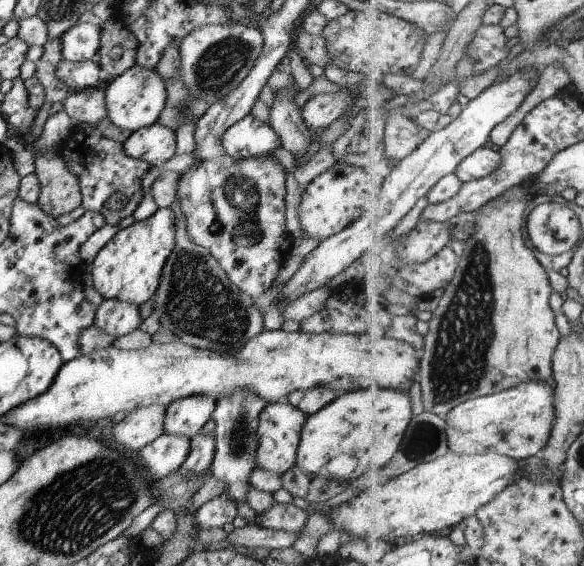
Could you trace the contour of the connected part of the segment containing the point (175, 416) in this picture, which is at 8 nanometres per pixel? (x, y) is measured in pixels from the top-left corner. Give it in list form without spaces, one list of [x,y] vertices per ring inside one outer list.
[[[206,395],[179,398],[165,408],[163,433],[193,437],[211,418],[215,400]]]

